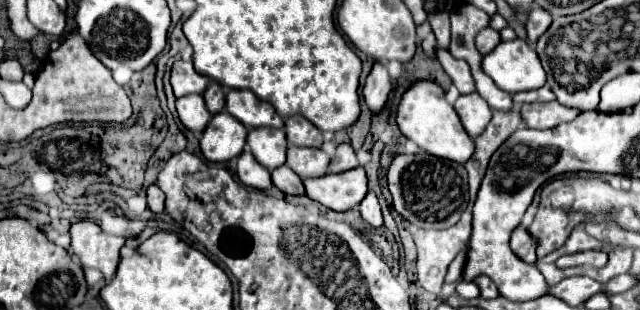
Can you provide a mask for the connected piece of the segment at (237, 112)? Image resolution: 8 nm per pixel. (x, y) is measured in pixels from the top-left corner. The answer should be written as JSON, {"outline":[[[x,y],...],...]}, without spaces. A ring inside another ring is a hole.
{"outline":[[[228,90],[226,110],[236,120],[240,120],[246,128],[260,128],[260,126],[282,128],[284,126],[284,120],[276,114],[274,106],[264,100],[258,100],[248,90]]]}

